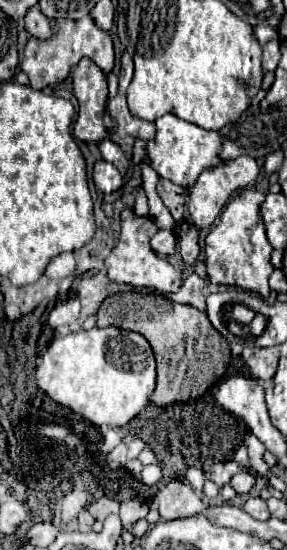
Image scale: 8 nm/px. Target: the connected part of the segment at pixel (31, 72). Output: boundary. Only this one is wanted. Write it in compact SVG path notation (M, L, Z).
M84 16L82 20L56 20L50 40L40 42L36 38L30 38L24 50L24 72L30 78L30 86L34 90L42 90L44 86L62 82L68 76L70 68L82 58L92 58L104 74L110 74L114 68L112 38L108 32L98 30L92 16Z

